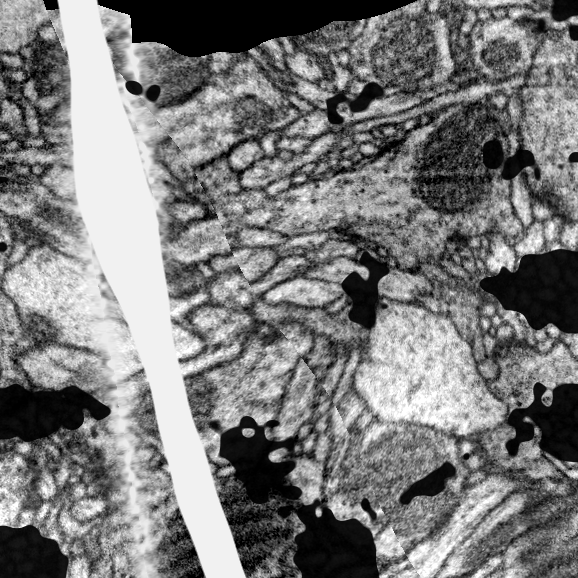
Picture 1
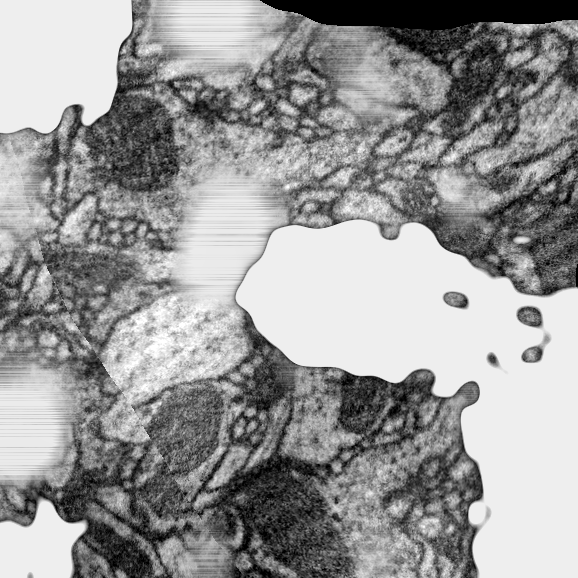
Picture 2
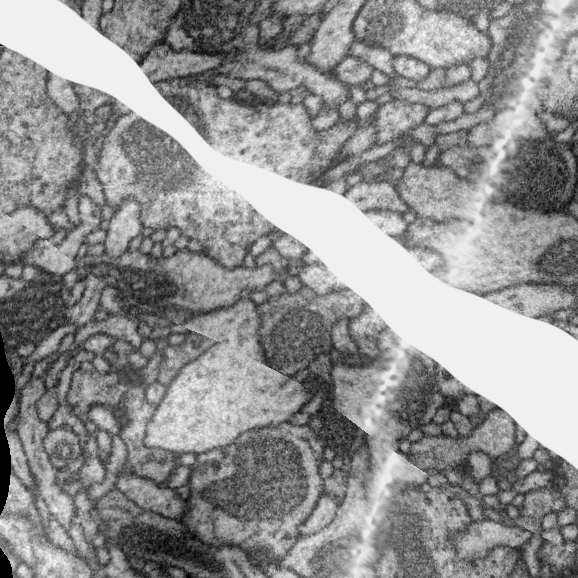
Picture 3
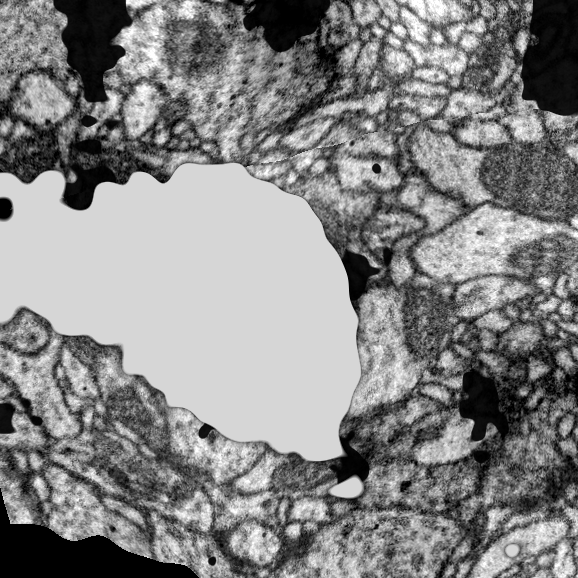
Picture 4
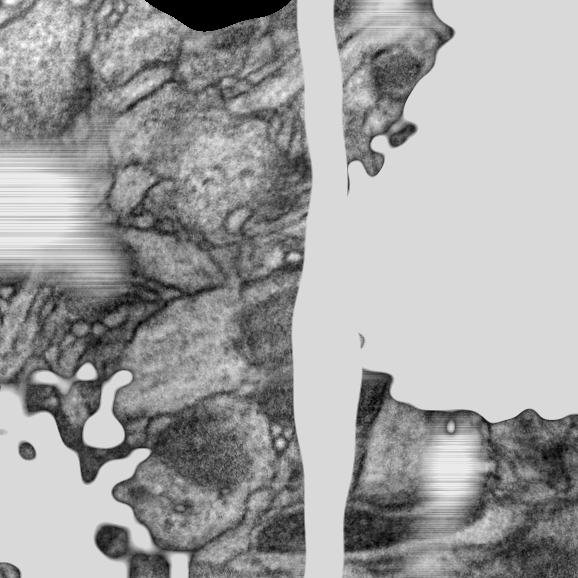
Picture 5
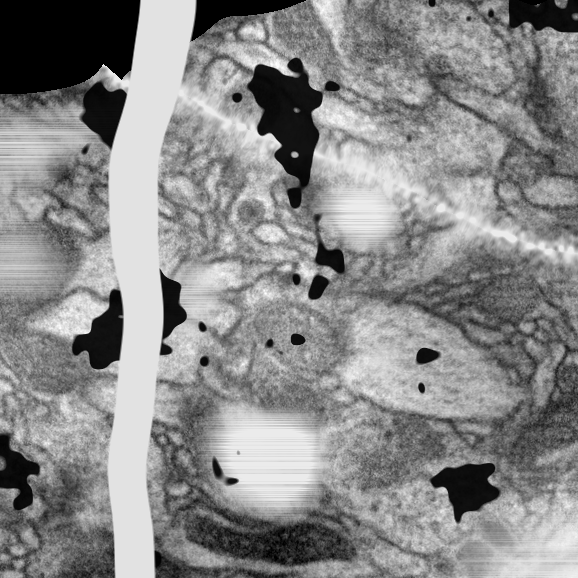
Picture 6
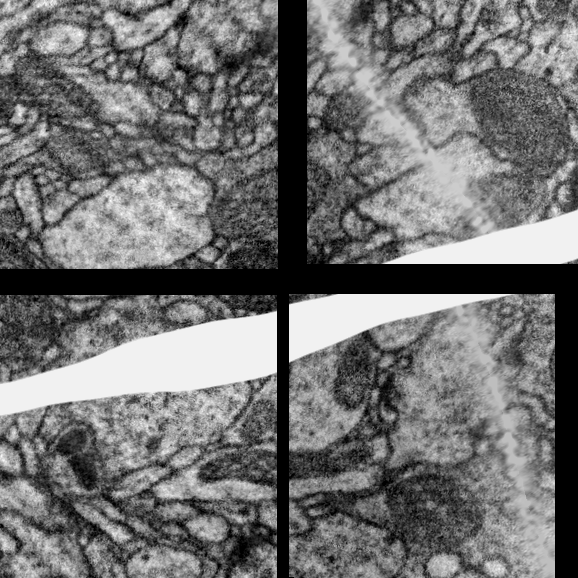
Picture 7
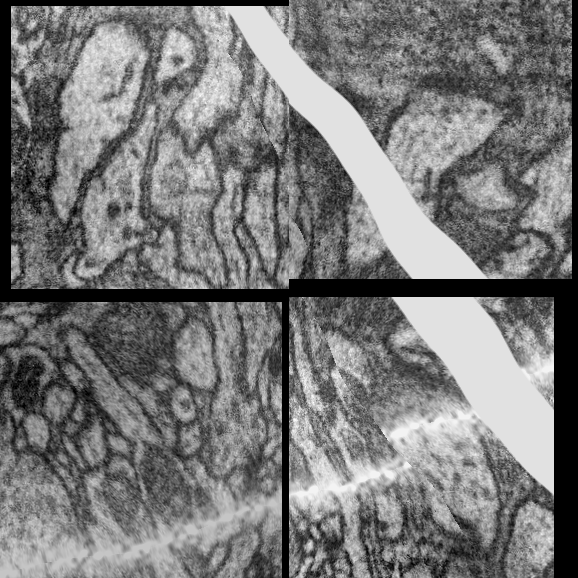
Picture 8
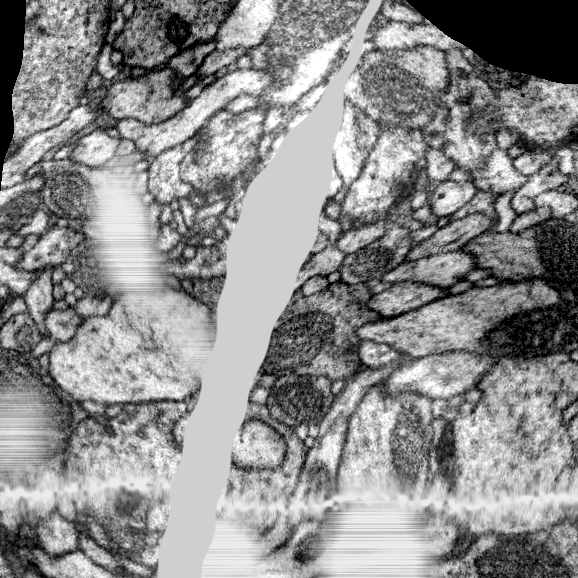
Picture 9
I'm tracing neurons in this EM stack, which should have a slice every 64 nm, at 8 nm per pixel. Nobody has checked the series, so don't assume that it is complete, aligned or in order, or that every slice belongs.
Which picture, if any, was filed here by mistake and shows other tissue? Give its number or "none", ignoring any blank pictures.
8

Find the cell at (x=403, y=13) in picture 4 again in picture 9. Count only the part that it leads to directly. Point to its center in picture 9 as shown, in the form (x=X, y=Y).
(x=499, y=178)

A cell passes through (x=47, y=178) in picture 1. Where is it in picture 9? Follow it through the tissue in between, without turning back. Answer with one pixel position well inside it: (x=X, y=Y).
(x=562, y=202)

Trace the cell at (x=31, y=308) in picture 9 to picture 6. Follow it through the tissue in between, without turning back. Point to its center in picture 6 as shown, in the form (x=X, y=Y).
(x=543, y=378)

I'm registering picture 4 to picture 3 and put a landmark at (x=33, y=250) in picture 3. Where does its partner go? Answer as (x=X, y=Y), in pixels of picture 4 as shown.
(x=9, y=103)

